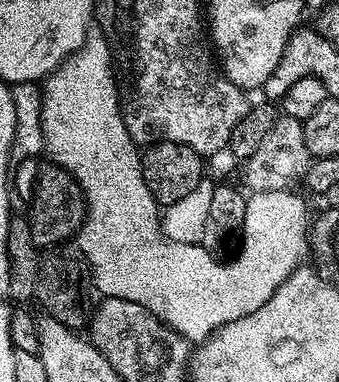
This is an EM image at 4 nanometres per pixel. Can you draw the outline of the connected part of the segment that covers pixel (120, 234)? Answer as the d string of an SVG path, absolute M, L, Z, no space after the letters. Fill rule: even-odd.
M90 28L85 33L85 41L78 47L73 54L70 54L48 78L43 82L43 93L41 95L41 132L42 140L44 142L43 150L46 155L55 163L56 166L62 166L67 173L70 174L79 184L82 194L84 195L84 221L81 223L81 229L75 235L75 242L81 245L80 253L83 255L91 275L92 285L95 287L98 295L109 297L119 297L121 300L133 301L135 304L141 304L147 312L151 313L161 323L167 320L167 327L173 330L177 335L188 340L204 340L213 333L219 326L226 326L228 322L239 320L243 316L247 316L251 312L255 312L255 308L263 308L263 304L267 304L267 300L271 300L271 296L277 291L285 281L290 278L298 266L306 261L307 251L309 249L309 239L307 237L311 225L311 213L305 207L305 202L299 195L293 194L292 189L276 190L275 192L259 192L258 194L250 193L248 195L248 202L246 204L245 219L249 222L249 246L240 243L239 256L231 260L231 268L223 270L223 260L221 260L221 276L219 276L219 288L223 290L215 290L213 288L205 288L205 292L169 292L169 280L159 280L159 272L149 272L149 232L161 230L161 219L159 217L159 207L157 201L151 196L151 192L147 188L147 184L143 180L143 172L141 171L141 154L139 153L138 143L134 142L133 137L127 132L125 127L125 120L122 117L123 106L119 101L117 102L117 88L113 84L113 66L109 63L109 42L105 38L106 35L100 29Z

